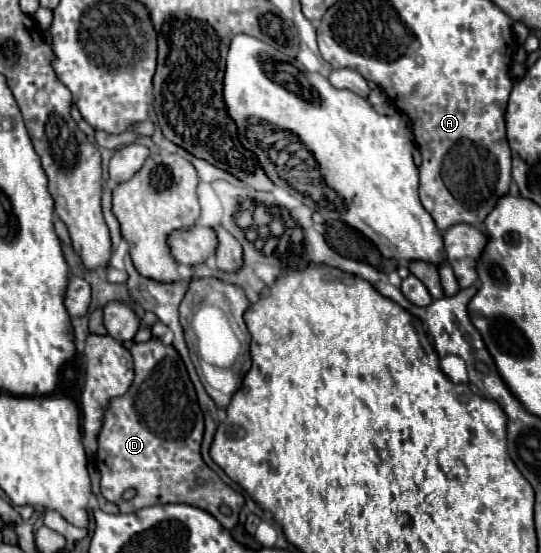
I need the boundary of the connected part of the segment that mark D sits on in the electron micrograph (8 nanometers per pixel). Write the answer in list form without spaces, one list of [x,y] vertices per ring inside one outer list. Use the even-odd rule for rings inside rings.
[[[150,339],[146,343],[134,343],[130,347],[134,359],[134,383],[126,395],[112,399],[110,407],[104,415],[104,425],[98,435],[98,451],[96,451],[96,467],[100,471],[100,489],[102,495],[118,505],[120,513],[134,513],[138,509],[160,505],[160,503],[186,503],[198,509],[204,509],[224,525],[224,529],[232,529],[238,523],[238,513],[244,505],[244,497],[234,491],[230,485],[222,483],[222,479],[202,461],[200,443],[204,435],[204,419],[200,405],[196,401],[194,385],[186,373],[186,367],[178,355],[178,351],[170,345],[162,345],[160,339]],[[126,489],[136,489],[136,497],[124,501],[122,495]]]

